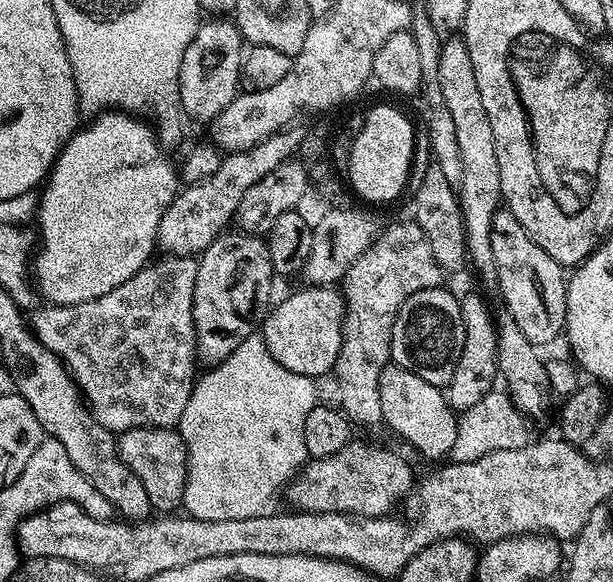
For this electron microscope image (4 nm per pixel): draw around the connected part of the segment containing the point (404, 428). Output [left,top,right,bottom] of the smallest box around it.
[379,364,459,458]

